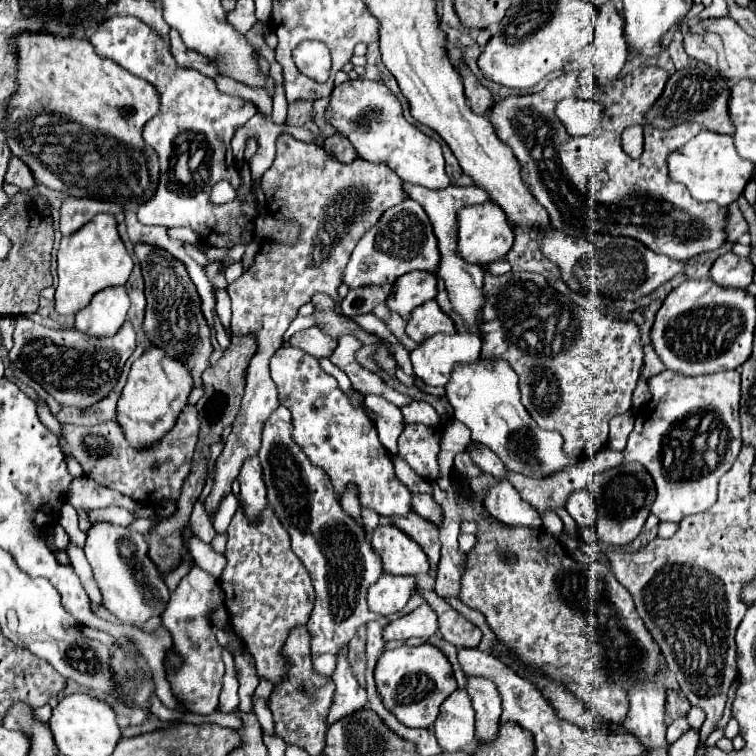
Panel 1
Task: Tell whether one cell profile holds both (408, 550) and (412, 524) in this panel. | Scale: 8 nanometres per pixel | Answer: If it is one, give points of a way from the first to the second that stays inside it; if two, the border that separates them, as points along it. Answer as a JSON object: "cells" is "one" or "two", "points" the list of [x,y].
{"cells":"two","points":[[388,522],[398,527],[400,531],[406,532],[406,535],[409,535],[422,548],[430,564],[429,574]]}

